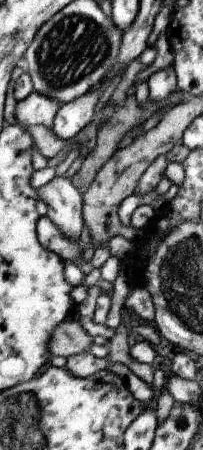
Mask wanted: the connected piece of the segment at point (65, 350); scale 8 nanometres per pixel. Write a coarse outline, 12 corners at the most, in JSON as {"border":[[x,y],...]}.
{"border":[[77,321],[52,329],[46,352],[69,358],[87,352],[89,337]]}

